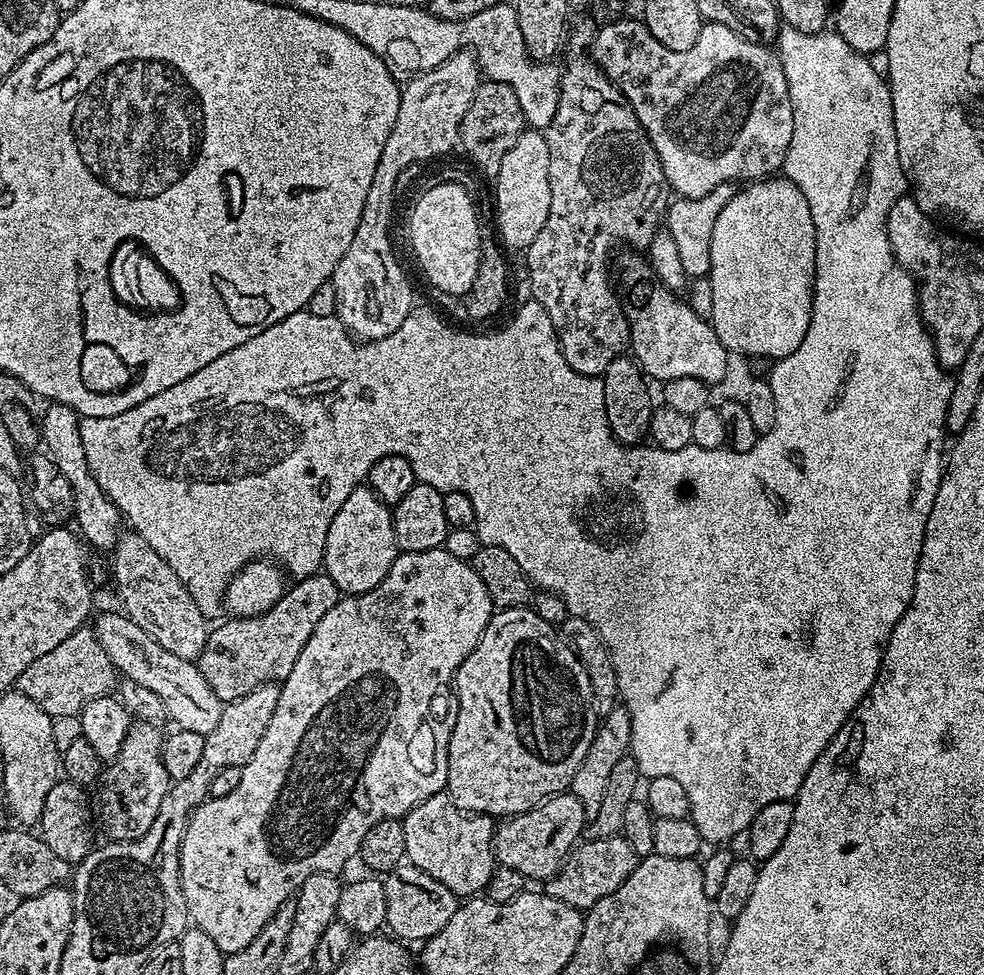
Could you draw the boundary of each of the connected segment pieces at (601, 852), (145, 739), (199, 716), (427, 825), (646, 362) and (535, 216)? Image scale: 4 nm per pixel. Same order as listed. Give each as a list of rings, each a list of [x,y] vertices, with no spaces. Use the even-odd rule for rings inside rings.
[[[623,836],[588,838],[572,849],[556,875],[547,881],[546,891],[549,896],[558,898],[558,902],[566,902],[566,906],[587,910],[606,898],[606,894],[614,894],[614,890],[618,890],[618,886],[622,886],[622,882],[630,878],[637,863],[638,858],[630,842],[626,842]]]
[[[133,723],[126,742],[122,742],[122,750],[118,750],[118,758],[101,771],[95,785],[94,816],[113,841],[142,838],[154,826],[154,818],[158,818],[158,806],[162,806],[162,798],[166,798],[170,787],[166,766],[162,764],[165,733],[158,729],[156,724]]]
[[[120,610],[102,613],[94,623],[94,631],[106,654],[110,654],[117,673],[158,694],[158,698],[162,698],[165,717],[169,721],[172,719],[176,728],[194,730],[194,734],[205,737],[214,726],[218,726],[225,701],[210,690],[210,682],[206,682],[199,663],[178,658],[178,654],[163,649],[154,638],[150,638],[150,634],[146,634],[146,630],[142,630],[142,626],[138,626],[138,622]]]
[[[447,794],[426,798],[402,818],[407,863],[423,868],[458,898],[479,897],[492,881],[492,873],[498,867],[492,849],[493,831],[493,817],[463,812]]]
[[[632,255],[636,256],[624,256],[620,260],[620,284],[622,287],[624,287],[624,292],[622,291],[622,300],[626,305],[626,311],[628,313],[628,338],[630,341],[630,352],[636,363],[644,369],[645,373],[647,373],[647,375],[651,377],[653,381],[655,381],[654,379],[656,379],[657,382],[663,382],[666,380],[673,380],[674,378],[698,378],[704,384],[715,386],[715,384],[718,383],[719,380],[722,379],[728,372],[728,359],[730,359],[728,349],[722,346],[722,342],[718,338],[718,334],[713,330],[711,323],[709,323],[705,317],[703,320],[703,318],[700,317],[699,314],[696,313],[686,301],[680,300],[684,298],[681,298],[679,295],[677,295],[677,293],[672,292],[669,290],[669,288],[660,284],[659,280],[652,275],[652,270],[648,266],[648,261],[643,255]]]
[[[525,130],[518,142],[506,150],[506,158],[502,158],[502,166],[494,177],[494,184],[495,231],[505,249],[527,250],[530,242],[538,238],[538,230],[546,226],[546,214],[550,214],[550,146],[547,135],[540,130]]]

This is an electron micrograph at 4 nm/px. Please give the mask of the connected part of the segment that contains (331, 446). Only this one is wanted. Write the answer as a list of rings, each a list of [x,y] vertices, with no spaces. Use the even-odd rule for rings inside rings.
[[[784,26],[781,27],[780,35],[776,37],[774,44],[784,67],[784,81],[788,84],[788,97],[792,103],[794,122],[796,123],[782,172],[787,179],[794,182],[794,186],[798,186],[798,190],[802,190],[802,198],[806,198],[806,202],[812,204],[810,218],[814,218],[814,230],[816,231],[816,281],[812,283],[812,313],[810,314],[810,326],[806,326],[806,338],[802,338],[802,342],[798,342],[798,350],[794,350],[794,354],[786,354],[782,359],[773,363],[772,374],[767,379],[768,385],[774,390],[774,406],[776,407],[776,417],[771,430],[763,433],[757,439],[756,445],[748,452],[734,452],[727,446],[718,450],[702,450],[702,446],[693,443],[687,444],[682,450],[662,450],[655,446],[644,448],[645,446],[629,446],[620,443],[610,430],[606,418],[603,379],[598,376],[578,374],[572,369],[570,362],[566,362],[566,358],[562,354],[556,331],[550,322],[550,314],[546,314],[543,306],[531,298],[525,299],[525,304],[517,310],[516,317],[509,322],[508,328],[502,329],[501,332],[488,332],[485,336],[475,336],[472,332],[459,332],[458,329],[443,324],[432,312],[413,310],[406,318],[406,322],[402,322],[402,326],[398,326],[398,330],[394,330],[394,334],[381,340],[357,342],[337,315],[330,318],[318,318],[306,310],[295,312],[290,314],[290,318],[286,318],[274,326],[261,328],[258,334],[254,334],[254,338],[250,338],[250,342],[242,342],[242,346],[234,346],[234,350],[222,354],[222,358],[214,358],[214,362],[210,362],[210,366],[202,366],[202,370],[198,370],[198,374],[190,374],[190,378],[170,386],[170,390],[162,390],[162,394],[154,394],[154,398],[146,398],[146,402],[138,402],[138,406],[134,406],[130,410],[122,410],[122,414],[110,414],[110,418],[84,416],[80,421],[82,450],[86,450],[86,462],[94,474],[98,486],[102,486],[104,493],[115,502],[120,513],[126,517],[127,523],[129,520],[132,523],[129,525],[139,532],[142,538],[146,538],[146,542],[150,542],[150,546],[154,546],[154,551],[165,560],[170,566],[170,570],[174,570],[174,574],[178,574],[178,578],[182,578],[182,586],[186,586],[186,590],[190,590],[194,602],[198,602],[198,610],[202,610],[204,617],[213,618],[212,616],[222,612],[224,592],[227,590],[228,584],[236,577],[237,572],[241,568],[245,568],[252,560],[271,558],[283,567],[289,577],[296,580],[304,580],[308,576],[317,575],[324,562],[326,530],[330,530],[330,522],[334,522],[334,514],[338,514],[342,502],[346,502],[346,498],[350,498],[352,491],[367,481],[370,466],[374,466],[374,462],[378,462],[378,458],[386,458],[386,454],[398,454],[409,460],[414,466],[414,474],[419,483],[434,486],[434,490],[442,493],[461,492],[466,494],[466,498],[470,498],[476,511],[474,531],[477,541],[480,544],[502,546],[502,550],[507,550],[513,556],[514,562],[518,562],[518,566],[522,566],[522,570],[537,589],[552,592],[558,596],[562,602],[566,602],[571,615],[586,618],[586,622],[590,622],[594,626],[594,630],[598,630],[598,634],[602,638],[602,642],[606,642],[606,646],[610,650],[610,658],[614,662],[614,674],[618,678],[618,690],[620,691],[619,703],[630,714],[630,722],[633,724],[630,754],[636,759],[641,777],[648,780],[675,778],[686,789],[686,798],[690,798],[690,818],[694,822],[694,826],[698,826],[698,834],[702,834],[705,842],[712,841],[713,836],[719,836],[722,840],[732,840],[735,836],[743,837],[747,833],[748,825],[754,818],[754,814],[758,810],[762,810],[762,806],[779,800],[795,801],[810,766],[814,766],[814,762],[820,757],[822,750],[826,750],[826,746],[835,738],[838,730],[842,730],[845,719],[859,706],[862,698],[870,690],[870,686],[876,681],[884,651],[890,642],[890,634],[894,630],[894,626],[898,626],[898,618],[902,618],[902,614],[912,601],[916,571],[922,554],[922,542],[926,534],[925,517],[930,514],[930,510],[934,506],[940,477],[943,476],[946,467],[946,444],[944,448],[944,436],[946,437],[948,426],[946,410],[950,406],[953,377],[945,371],[940,360],[936,357],[936,341],[928,333],[928,329],[924,326],[924,320],[920,316],[918,281],[912,273],[904,269],[903,264],[896,261],[888,237],[888,211],[892,209],[896,200],[905,195],[906,177],[898,162],[898,142],[894,138],[892,91],[888,89],[887,79],[874,74],[867,55],[853,50],[835,30],[802,34],[802,30],[794,30]]]

